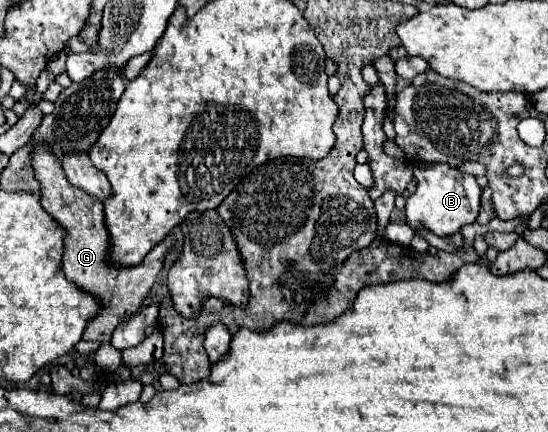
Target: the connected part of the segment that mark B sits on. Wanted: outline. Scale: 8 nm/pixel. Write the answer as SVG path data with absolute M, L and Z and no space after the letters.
M419 163L413 167L417 189L407 197L407 225L411 229L427 229L437 237L455 235L463 225L469 225L477 219L481 187L475 177L457 177L457 169L439 163Z

